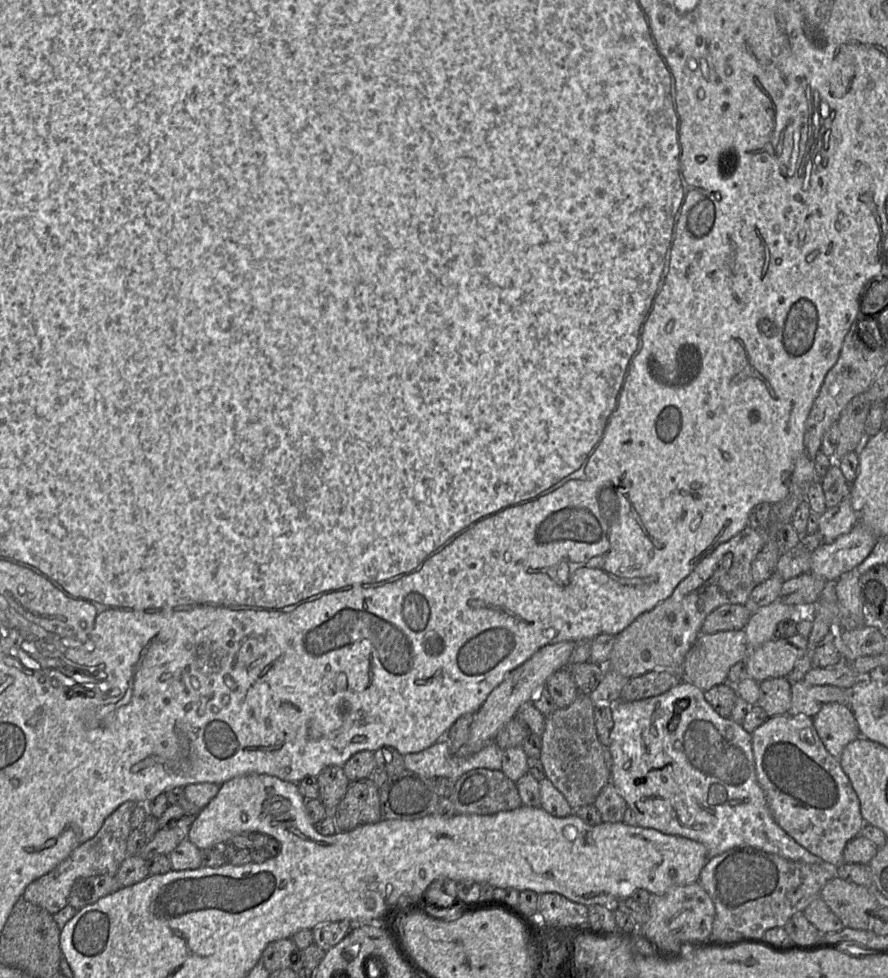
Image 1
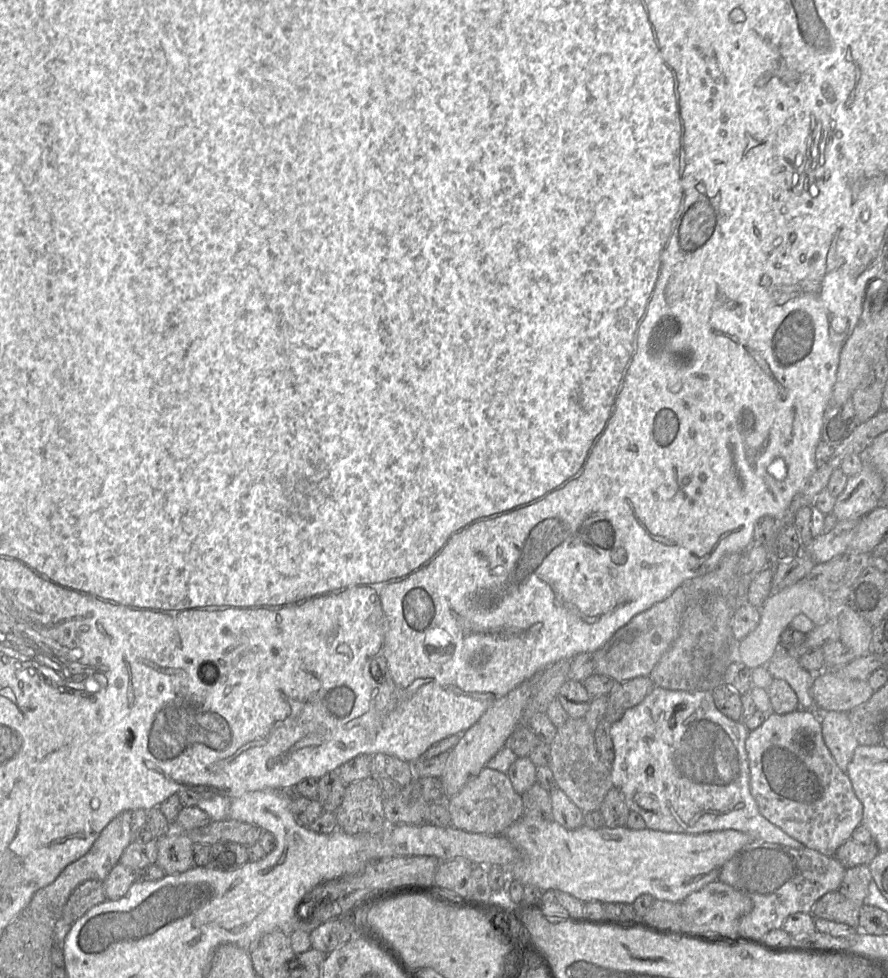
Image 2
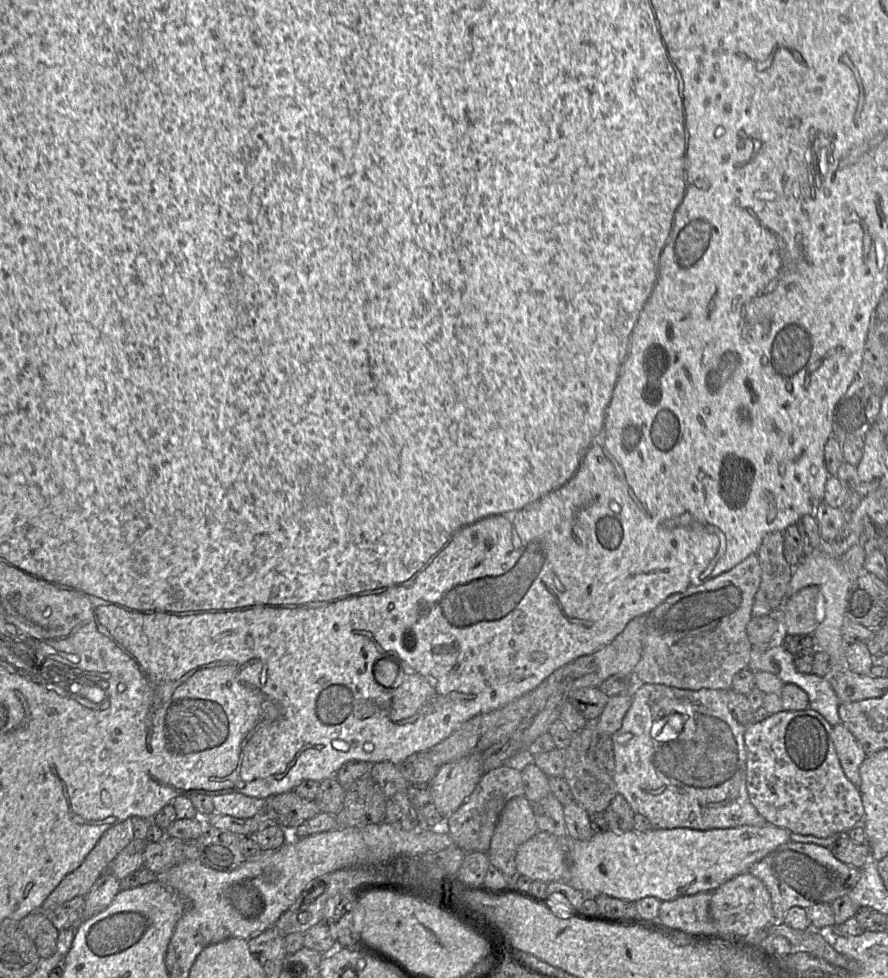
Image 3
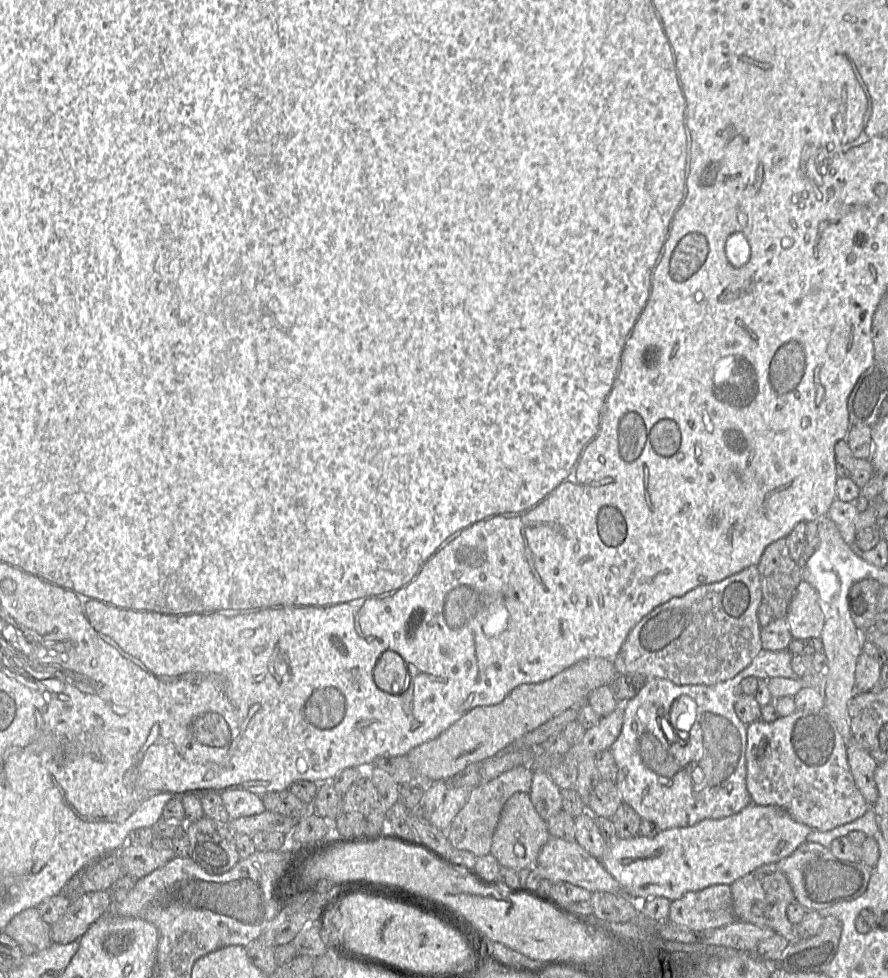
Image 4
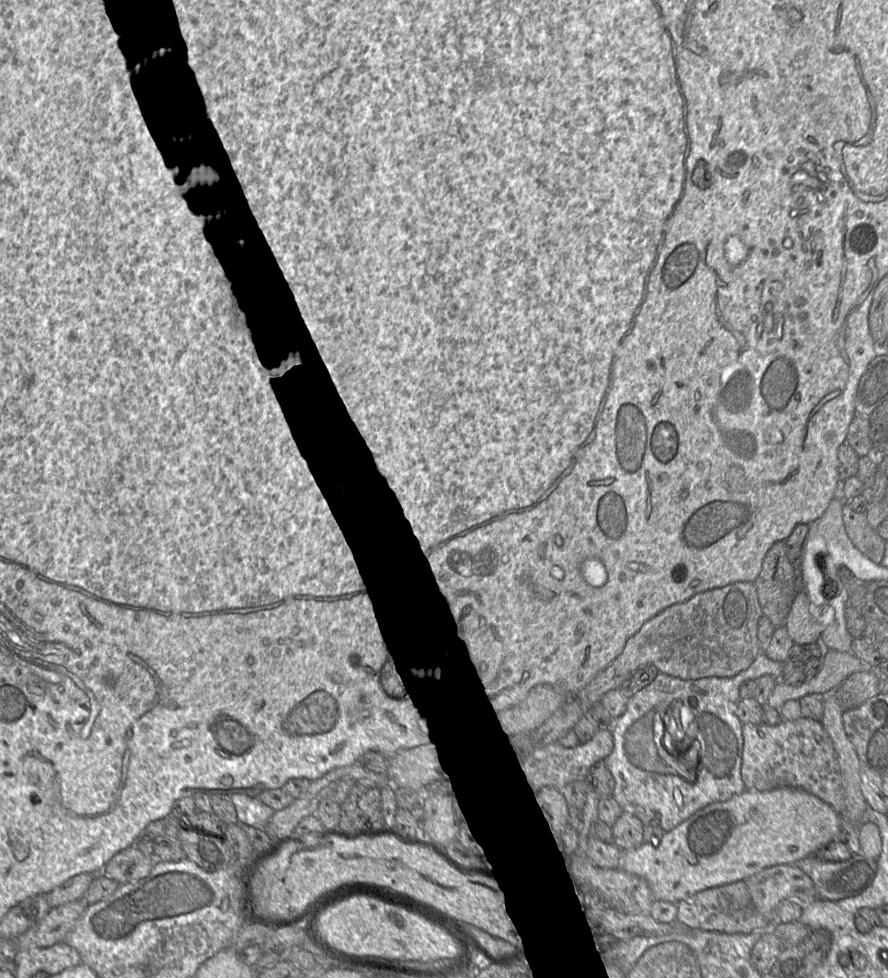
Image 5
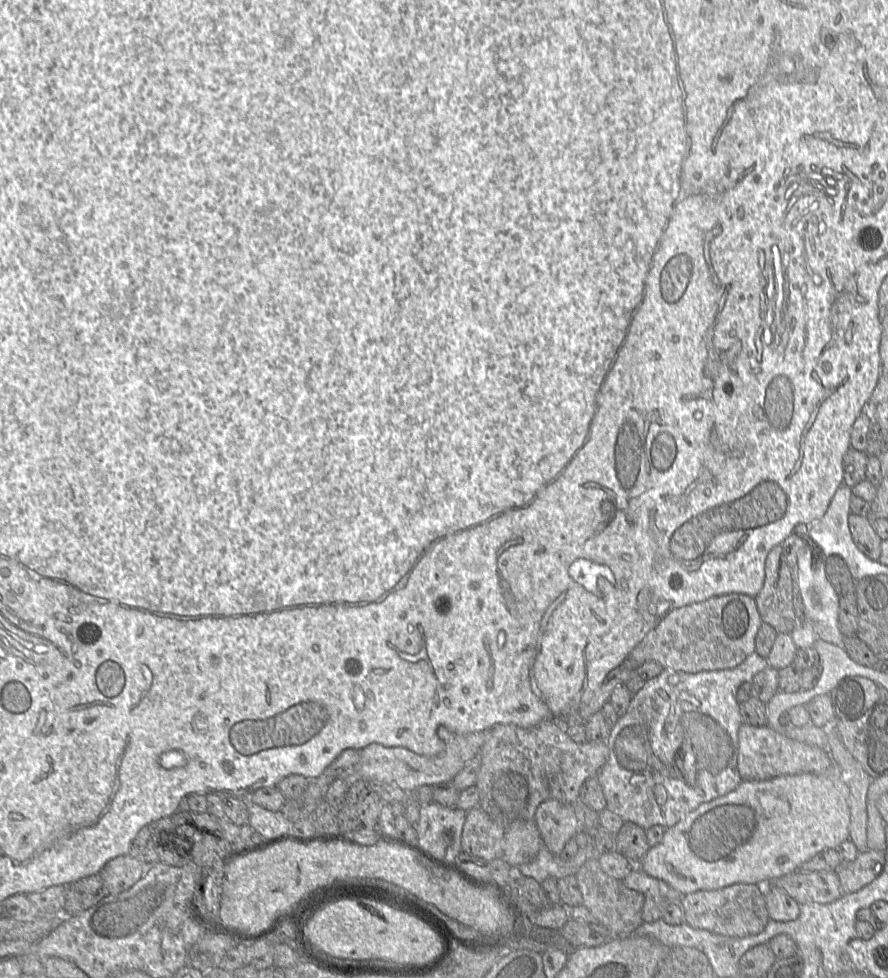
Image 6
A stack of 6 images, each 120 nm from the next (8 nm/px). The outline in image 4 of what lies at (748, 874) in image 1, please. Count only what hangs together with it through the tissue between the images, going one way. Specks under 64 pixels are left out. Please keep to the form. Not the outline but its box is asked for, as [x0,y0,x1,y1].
[776,841,872,911]

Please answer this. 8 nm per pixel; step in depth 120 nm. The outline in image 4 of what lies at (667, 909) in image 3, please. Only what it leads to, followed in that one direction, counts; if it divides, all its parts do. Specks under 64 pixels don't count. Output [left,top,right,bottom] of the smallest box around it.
[668,884,737,932]

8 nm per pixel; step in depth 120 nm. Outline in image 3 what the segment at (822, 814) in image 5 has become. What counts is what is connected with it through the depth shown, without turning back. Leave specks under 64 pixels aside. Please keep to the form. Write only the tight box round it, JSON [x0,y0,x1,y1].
[560,824,792,902]

